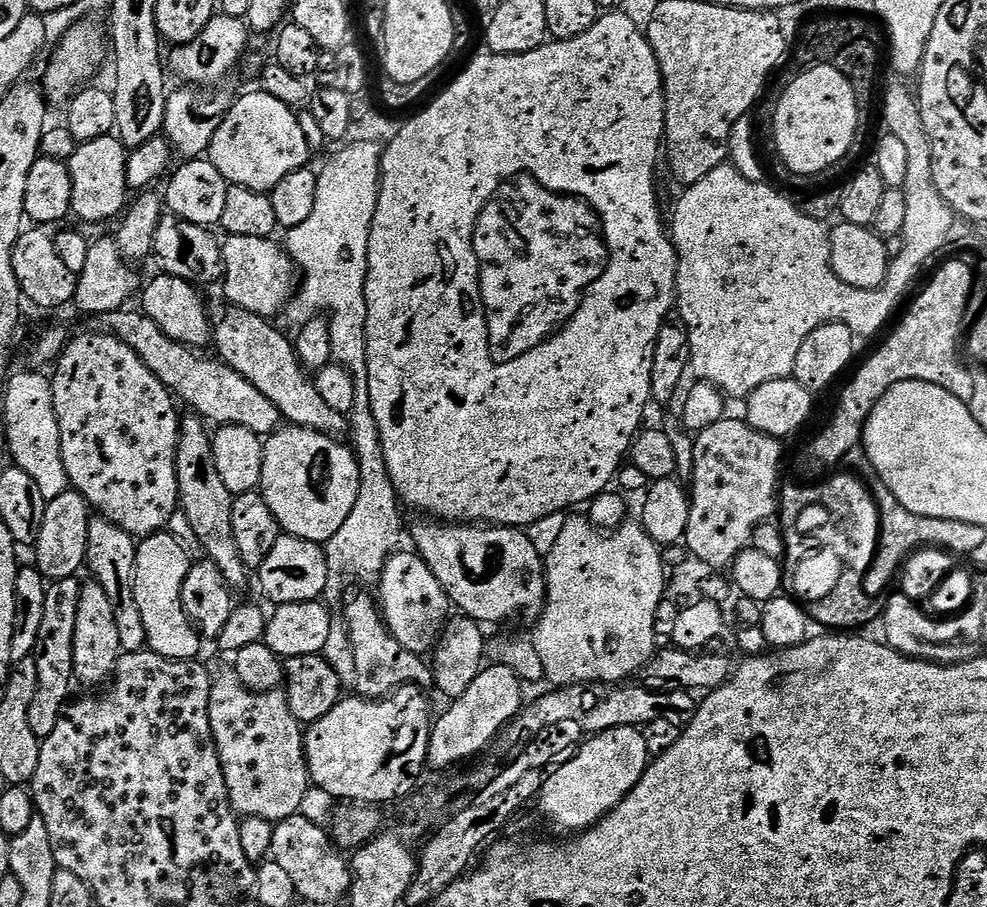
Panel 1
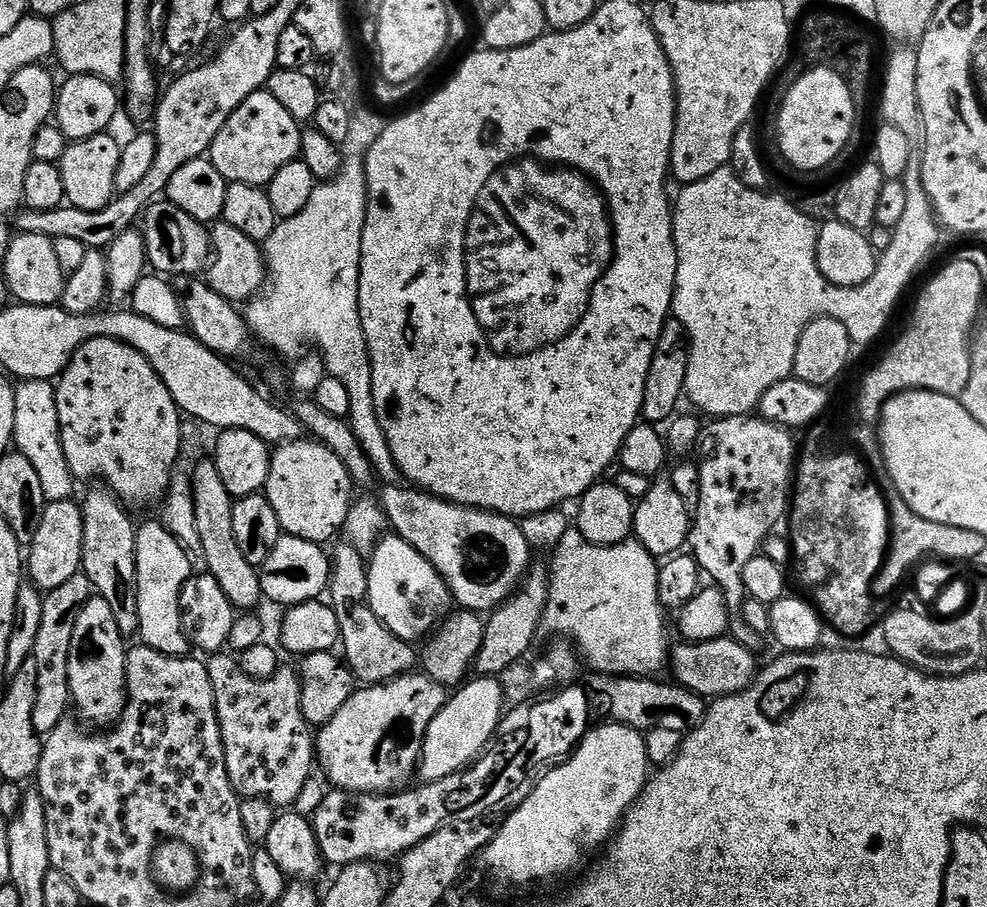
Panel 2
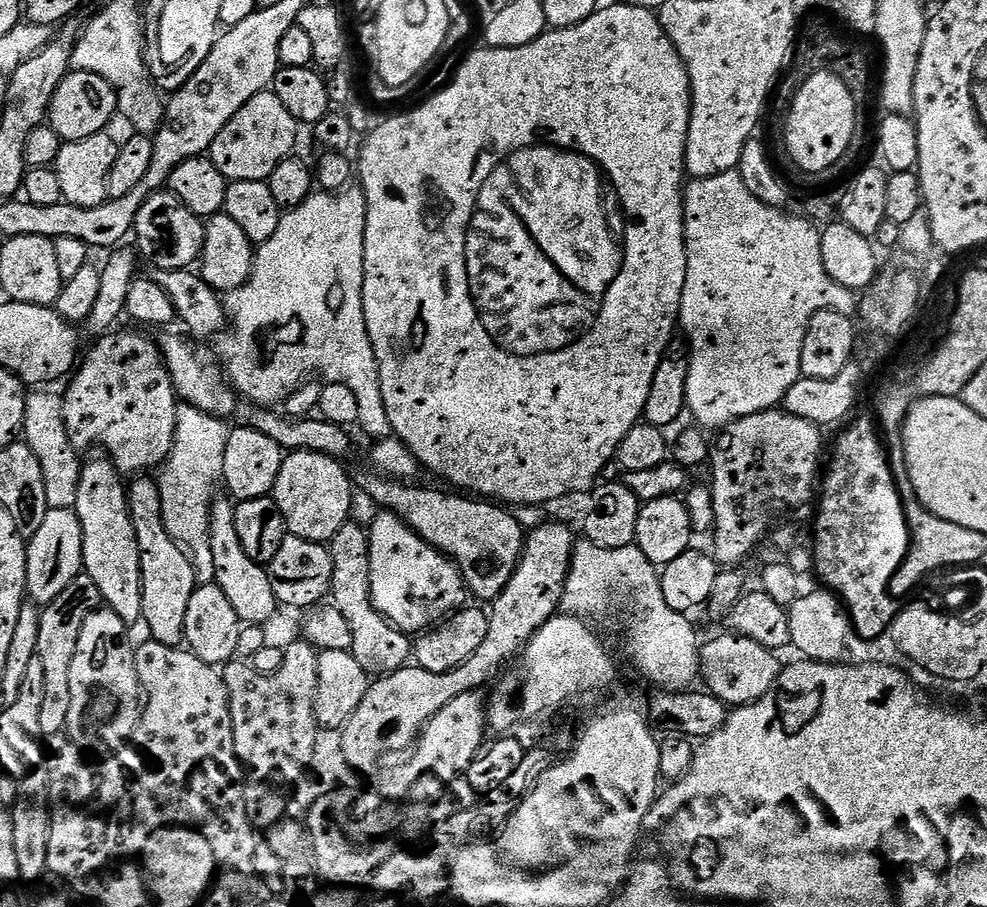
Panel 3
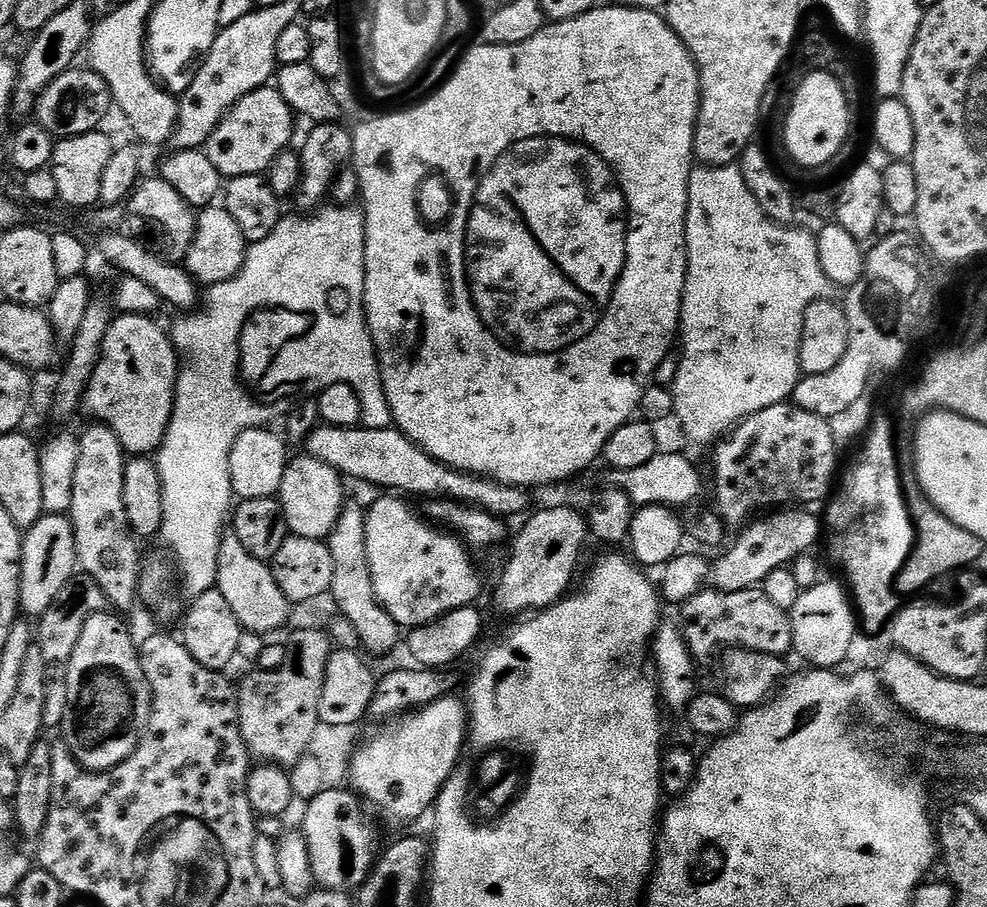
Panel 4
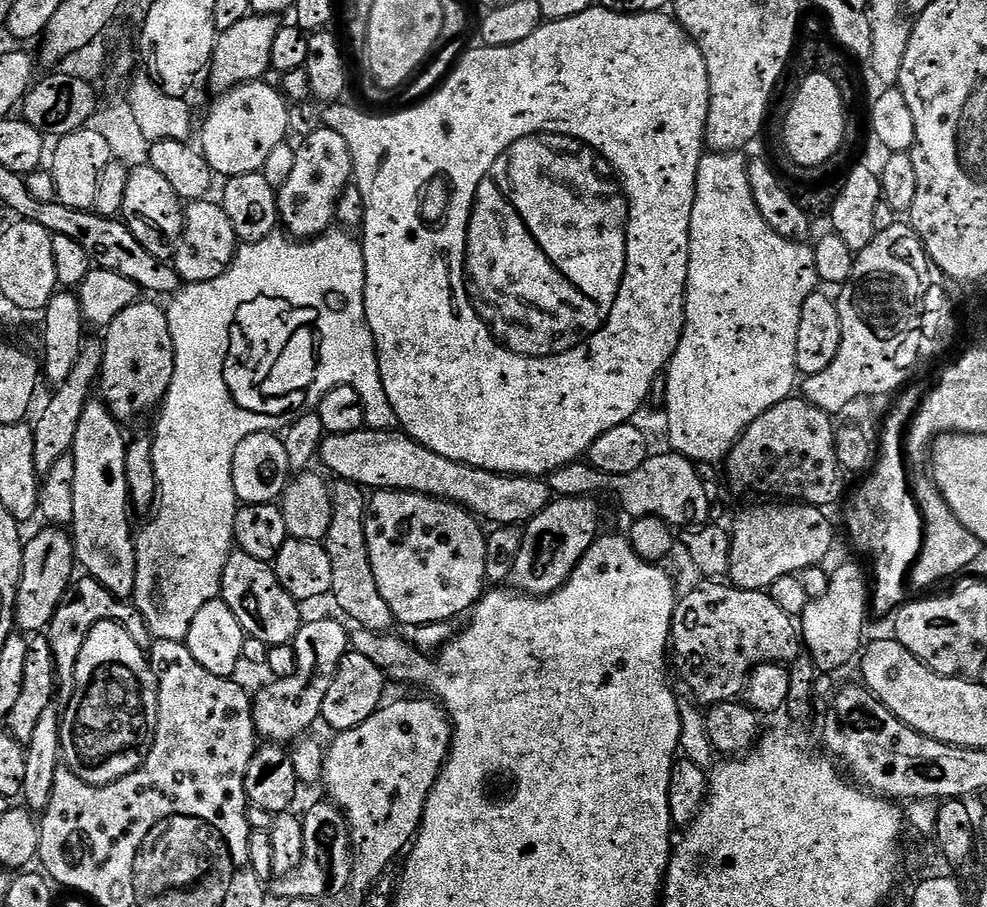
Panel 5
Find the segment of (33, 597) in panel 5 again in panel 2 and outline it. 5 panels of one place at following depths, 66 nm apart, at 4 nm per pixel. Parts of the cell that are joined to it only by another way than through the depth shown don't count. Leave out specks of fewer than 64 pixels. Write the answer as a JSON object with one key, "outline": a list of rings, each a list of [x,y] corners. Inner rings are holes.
{"outline":[[[71,500],[47,503],[42,514],[42,526],[38,526],[38,534],[34,534],[34,542],[26,556],[26,572],[31,583],[41,592],[52,592],[62,582],[74,578],[81,571],[84,558],[84,509]]]}

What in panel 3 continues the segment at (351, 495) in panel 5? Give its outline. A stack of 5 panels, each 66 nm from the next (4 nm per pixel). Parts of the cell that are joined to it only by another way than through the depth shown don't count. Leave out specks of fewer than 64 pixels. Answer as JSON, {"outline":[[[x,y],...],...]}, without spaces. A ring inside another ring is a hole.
{"outline":[[[355,522],[344,524],[342,530],[334,534],[330,551],[334,566],[330,602],[338,610],[342,610],[342,618],[346,618],[346,626],[352,639],[352,656],[372,678],[387,676],[388,673],[405,667],[413,659],[413,641],[409,633],[400,632],[372,604],[368,528]]]}

